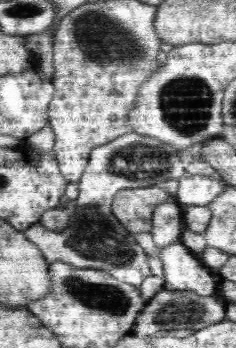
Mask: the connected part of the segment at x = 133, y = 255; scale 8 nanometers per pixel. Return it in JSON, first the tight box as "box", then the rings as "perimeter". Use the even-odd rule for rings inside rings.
{"box":[24,132,186,288],"perimeter":[[[136,132],[126,133],[108,143],[92,149],[81,179],[77,186],[77,199],[64,231],[50,231],[39,221],[24,229],[24,235],[35,243],[48,263],[66,262],[77,268],[98,269],[109,272],[112,277],[140,288],[142,281],[150,277],[148,255],[111,212],[111,203],[116,193],[124,189],[162,185],[167,180],[180,180],[186,171],[177,157],[177,150],[160,139]]]}

